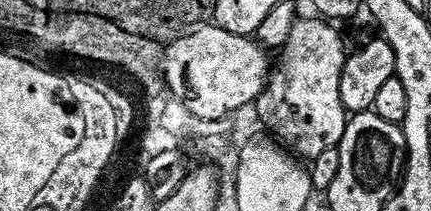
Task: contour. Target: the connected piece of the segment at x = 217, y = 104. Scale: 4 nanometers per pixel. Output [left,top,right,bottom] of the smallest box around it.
[161,24,268,118]

